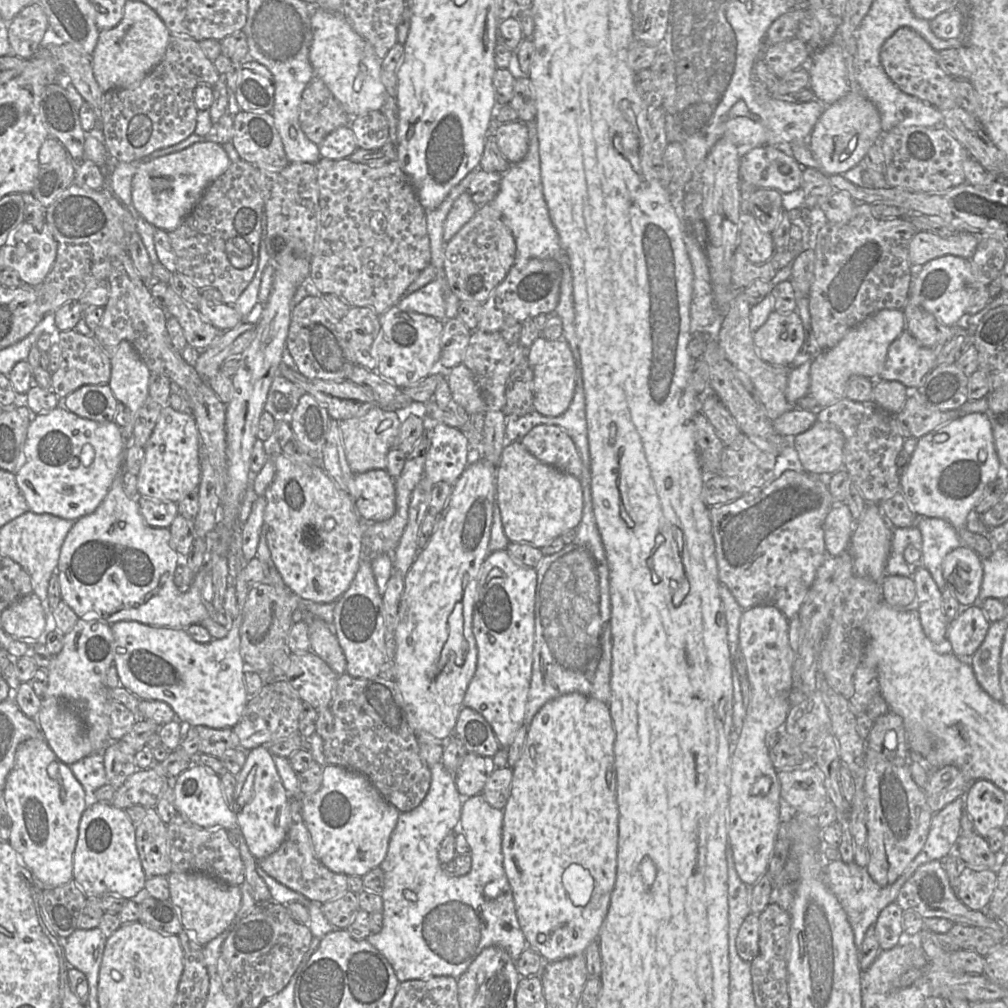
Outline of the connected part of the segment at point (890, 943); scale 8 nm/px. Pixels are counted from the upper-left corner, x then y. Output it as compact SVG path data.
M894 901L888 904L879 914L875 923L875 932L881 950L889 950L903 940L903 909Z

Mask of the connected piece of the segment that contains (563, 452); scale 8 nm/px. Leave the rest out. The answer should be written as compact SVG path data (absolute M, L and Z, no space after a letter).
M555 425L533 427L520 443L539 461L570 475L580 477L582 462L570 436Z

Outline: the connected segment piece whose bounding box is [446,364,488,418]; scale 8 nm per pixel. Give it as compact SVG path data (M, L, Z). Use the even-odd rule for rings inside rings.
M460 364L447 371L446 380L454 402L469 416L477 414L484 418L488 409L472 372Z

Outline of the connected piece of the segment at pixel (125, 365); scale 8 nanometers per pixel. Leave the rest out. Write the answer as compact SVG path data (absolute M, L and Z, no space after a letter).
M127 341L118 344L110 363L111 376L108 385L117 401L130 411L129 423L120 427L126 451L126 442L133 438L136 412L149 397L148 383L151 372Z

